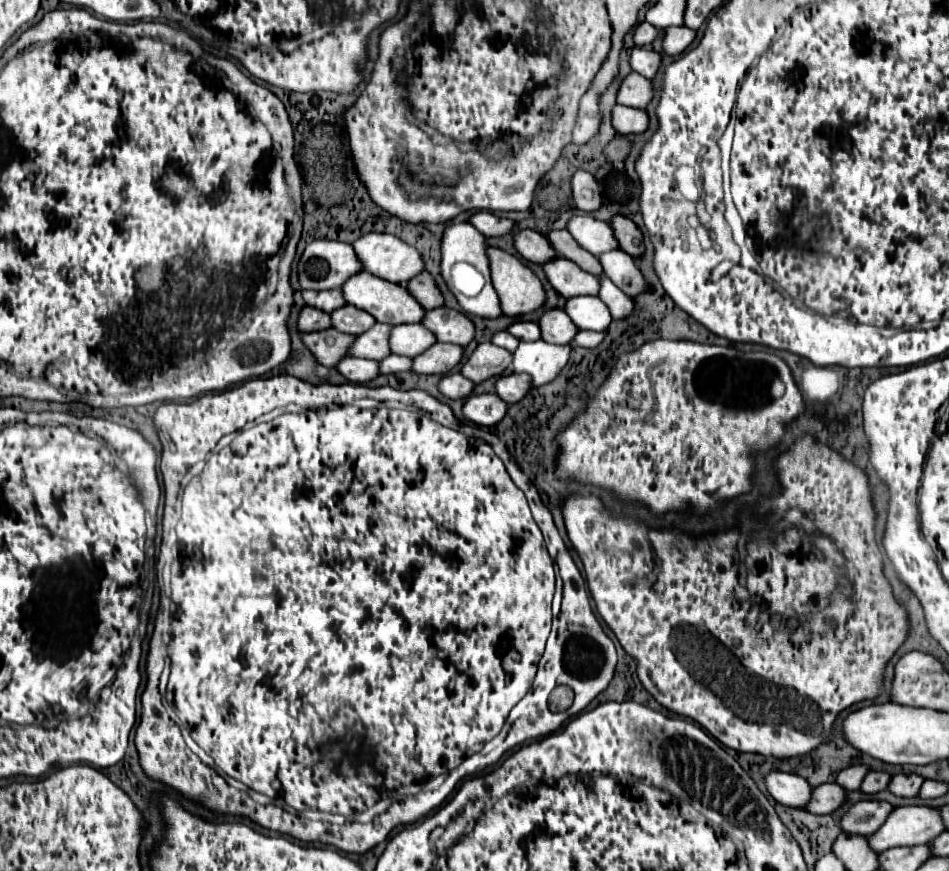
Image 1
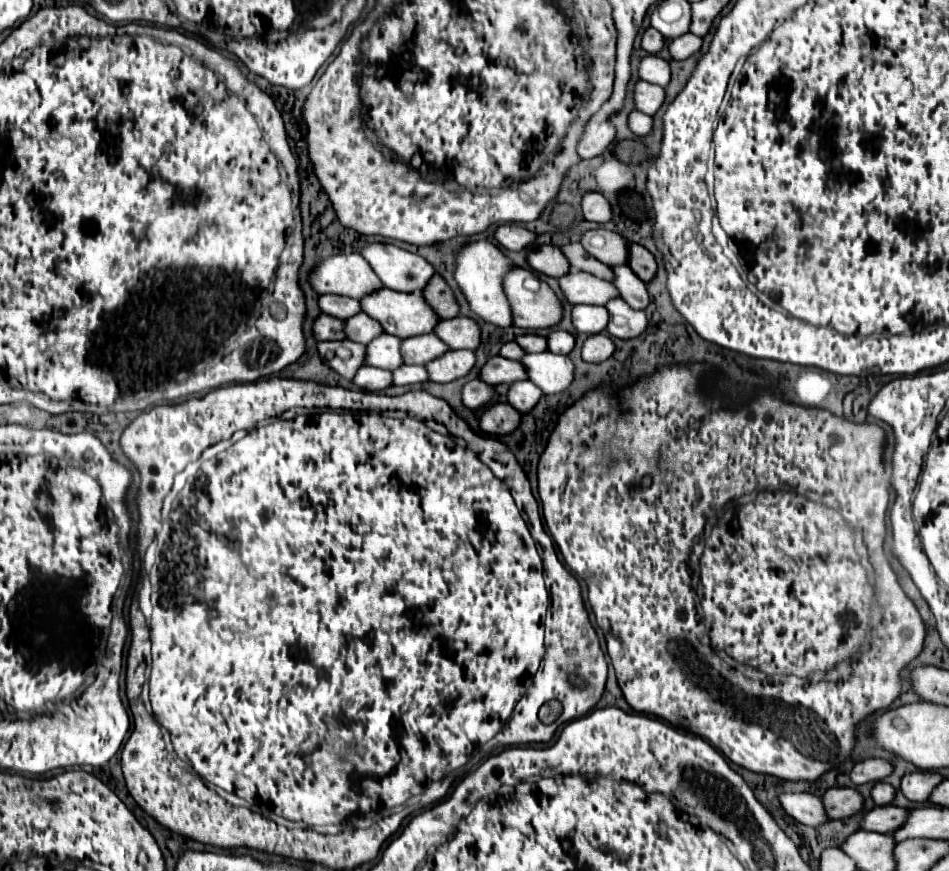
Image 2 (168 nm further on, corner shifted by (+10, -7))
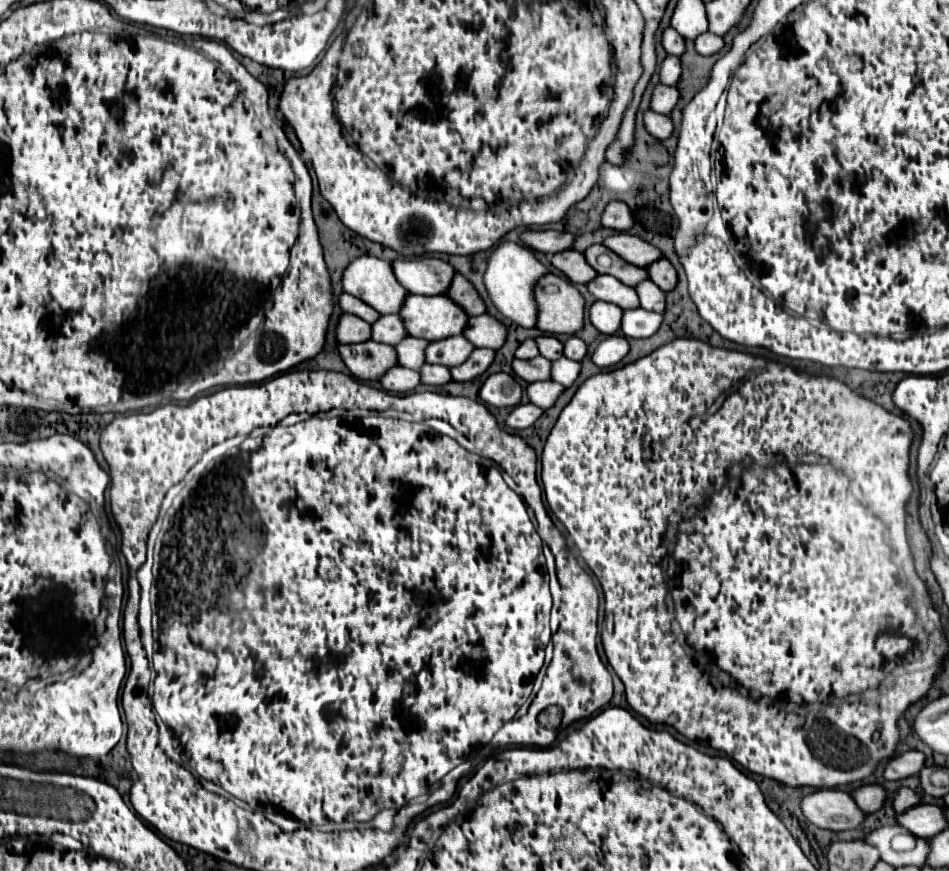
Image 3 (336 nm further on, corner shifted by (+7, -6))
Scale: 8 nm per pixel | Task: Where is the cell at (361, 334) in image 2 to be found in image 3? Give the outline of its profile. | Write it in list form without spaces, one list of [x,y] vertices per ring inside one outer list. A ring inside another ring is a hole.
[[[383,315],[379,321],[375,321],[371,325],[371,329],[373,329],[373,341],[377,341],[377,343],[397,345],[399,341],[409,337],[399,315]]]

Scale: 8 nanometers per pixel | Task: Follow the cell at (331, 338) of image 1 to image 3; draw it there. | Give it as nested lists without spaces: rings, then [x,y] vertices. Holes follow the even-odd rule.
[[[365,341],[355,345],[339,345],[339,353],[351,375],[363,381],[377,381],[397,365],[397,351],[391,345]]]

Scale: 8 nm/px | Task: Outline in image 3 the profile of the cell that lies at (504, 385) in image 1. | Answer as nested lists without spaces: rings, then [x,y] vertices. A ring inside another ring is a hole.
[[[537,381],[537,383],[531,383],[527,387],[527,395],[529,395],[529,401],[541,409],[549,409],[555,405],[555,401],[559,399],[559,395],[565,391],[565,387],[561,383],[555,383],[555,381]]]

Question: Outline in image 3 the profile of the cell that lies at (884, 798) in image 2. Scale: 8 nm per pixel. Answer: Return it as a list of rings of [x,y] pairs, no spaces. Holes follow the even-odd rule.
[[[903,787],[903,789],[897,791],[895,801],[893,801],[893,807],[895,807],[897,813],[905,813],[907,809],[917,807],[919,803],[921,803],[921,795],[915,793],[915,791],[911,791],[911,789],[907,789],[907,787]]]

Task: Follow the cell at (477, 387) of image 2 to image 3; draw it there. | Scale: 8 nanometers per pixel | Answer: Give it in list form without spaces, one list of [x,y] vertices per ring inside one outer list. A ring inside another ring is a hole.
[[[495,373],[485,381],[479,395],[487,405],[493,405],[497,409],[515,407],[515,405],[519,405],[521,397],[523,397],[523,387],[519,385],[519,381],[513,375]]]

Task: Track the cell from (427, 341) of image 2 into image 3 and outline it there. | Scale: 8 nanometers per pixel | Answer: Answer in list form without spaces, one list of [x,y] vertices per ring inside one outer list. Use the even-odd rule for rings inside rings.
[[[463,335],[433,341],[427,347],[427,363],[455,367],[455,365],[461,365],[463,361],[467,361],[473,349],[475,349],[475,345],[471,345],[471,341],[467,341]]]

